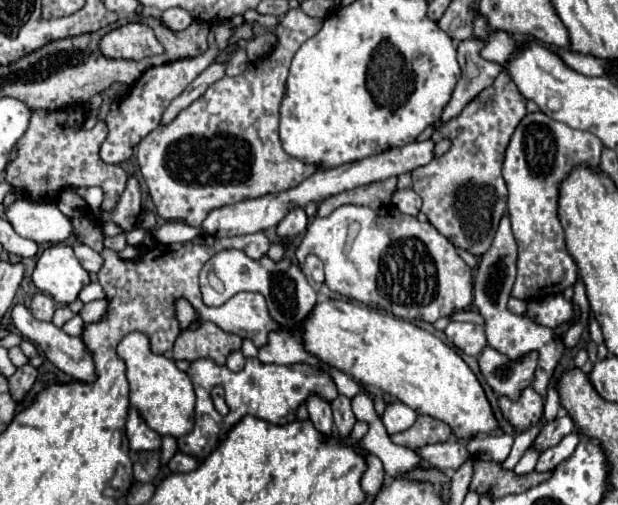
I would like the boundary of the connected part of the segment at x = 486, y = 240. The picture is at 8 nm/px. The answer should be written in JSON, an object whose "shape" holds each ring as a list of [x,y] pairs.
{"shape":[[[502,71],[458,117],[436,125],[434,135],[448,137],[452,141],[450,151],[412,171],[414,191],[422,197],[422,213],[454,247],[466,249],[476,257],[488,251],[498,223],[506,213],[508,191],[500,169],[510,137],[524,115],[526,99],[516,89],[512,77]]]}

